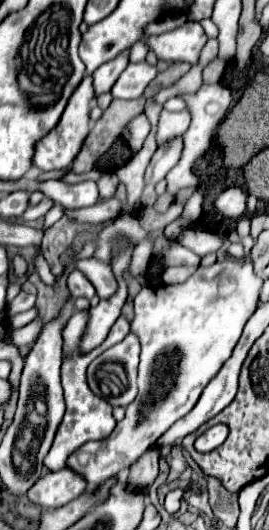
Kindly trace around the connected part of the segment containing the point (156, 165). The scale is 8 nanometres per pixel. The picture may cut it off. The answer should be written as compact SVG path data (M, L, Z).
M176 136L170 142L162 142L152 156L148 168L146 168L146 188L142 194L142 206L152 206L156 202L154 186L168 174L170 168L174 168L182 156L184 150L184 138Z

